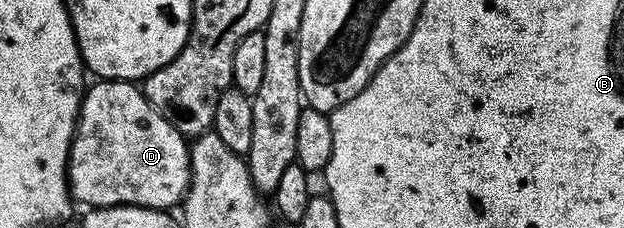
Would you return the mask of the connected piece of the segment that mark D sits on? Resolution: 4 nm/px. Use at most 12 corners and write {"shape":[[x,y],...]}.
{"shape":[[140,84],[84,90],[69,192],[85,207],[169,211],[186,134]]}

